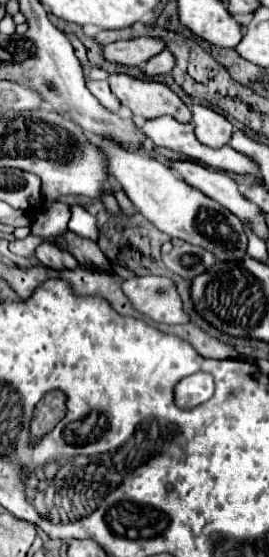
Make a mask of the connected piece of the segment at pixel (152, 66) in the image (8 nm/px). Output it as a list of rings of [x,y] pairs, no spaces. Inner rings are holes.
[[[161,51],[159,55],[151,57],[143,67],[141,71],[149,77],[155,77],[155,75],[163,75],[163,73],[169,73],[173,67],[173,55],[169,51]]]

